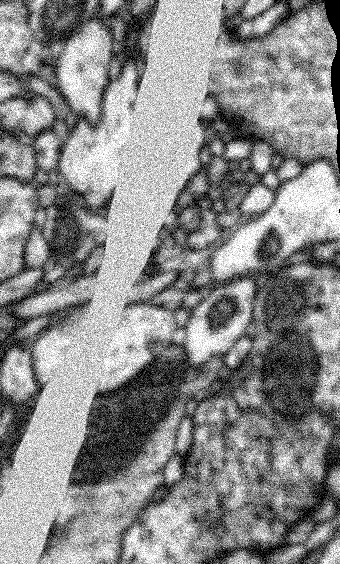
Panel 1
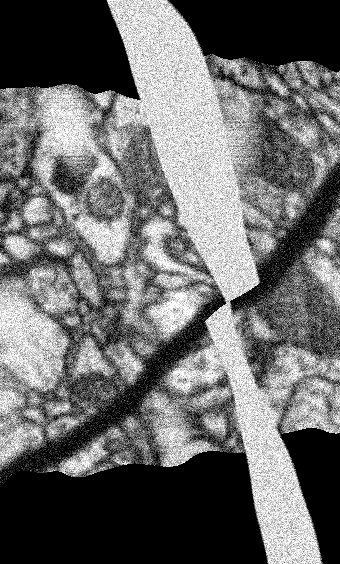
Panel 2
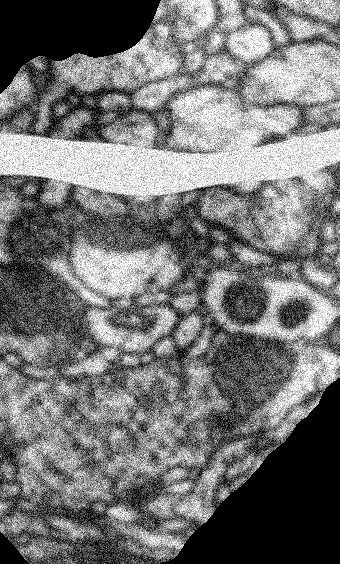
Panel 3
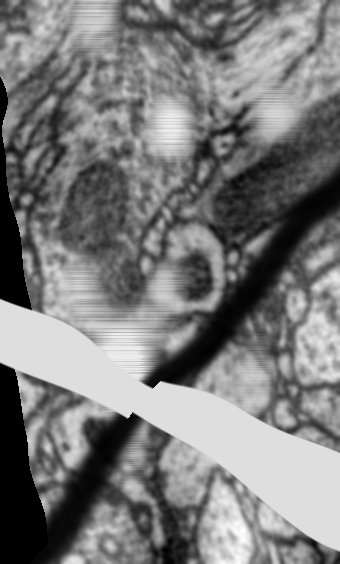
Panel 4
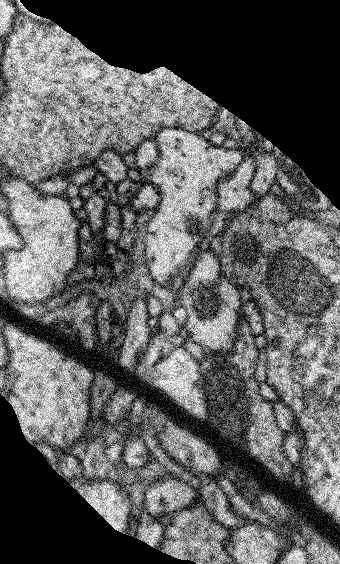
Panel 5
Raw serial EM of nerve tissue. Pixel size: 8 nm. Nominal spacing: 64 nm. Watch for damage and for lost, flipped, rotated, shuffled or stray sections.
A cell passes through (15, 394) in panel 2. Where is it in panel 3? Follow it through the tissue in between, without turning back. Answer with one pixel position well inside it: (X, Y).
(243, 46)

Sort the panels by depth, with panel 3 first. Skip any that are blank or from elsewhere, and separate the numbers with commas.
3, 2, 4, 1, 5

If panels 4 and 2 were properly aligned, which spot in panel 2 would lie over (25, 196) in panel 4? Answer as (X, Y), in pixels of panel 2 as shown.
(297, 93)

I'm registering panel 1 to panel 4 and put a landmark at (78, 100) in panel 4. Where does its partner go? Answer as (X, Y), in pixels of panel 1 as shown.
(302, 497)

